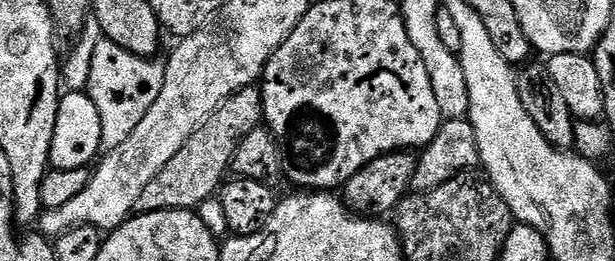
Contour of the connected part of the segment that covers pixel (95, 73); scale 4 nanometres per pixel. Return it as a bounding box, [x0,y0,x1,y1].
[85,39,165,150]

